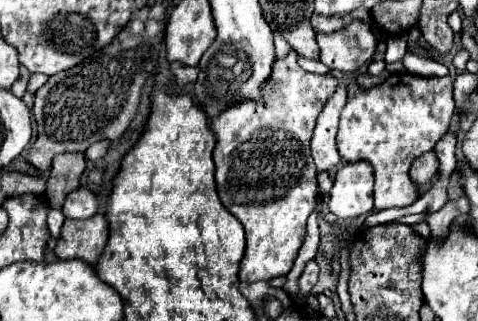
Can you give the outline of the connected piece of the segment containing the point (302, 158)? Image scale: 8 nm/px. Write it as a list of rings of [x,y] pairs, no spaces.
[[[292,50],[286,58],[274,62],[274,78],[266,86],[266,98],[262,102],[242,102],[242,106],[232,106],[212,120],[212,132],[216,136],[214,164],[216,164],[216,186],[224,208],[234,214],[246,230],[246,252],[240,262],[242,282],[272,280],[276,276],[286,276],[298,256],[304,242],[306,220],[316,208],[318,182],[316,166],[310,154],[310,138],[328,98],[334,94],[338,82],[332,74],[310,74],[304,72],[296,62],[296,52]]]

